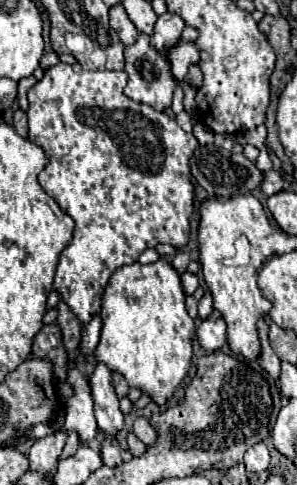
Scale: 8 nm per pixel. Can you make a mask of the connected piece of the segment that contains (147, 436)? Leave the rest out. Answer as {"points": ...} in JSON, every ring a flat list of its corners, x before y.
{"points":[[139,416,139,418,135,420,135,424,133,424,133,432,135,432,137,438,139,438,141,442,145,442,147,446,155,442,155,430,153,430,153,426,149,424,149,420,145,420,145,418,141,418,141,416]]}

